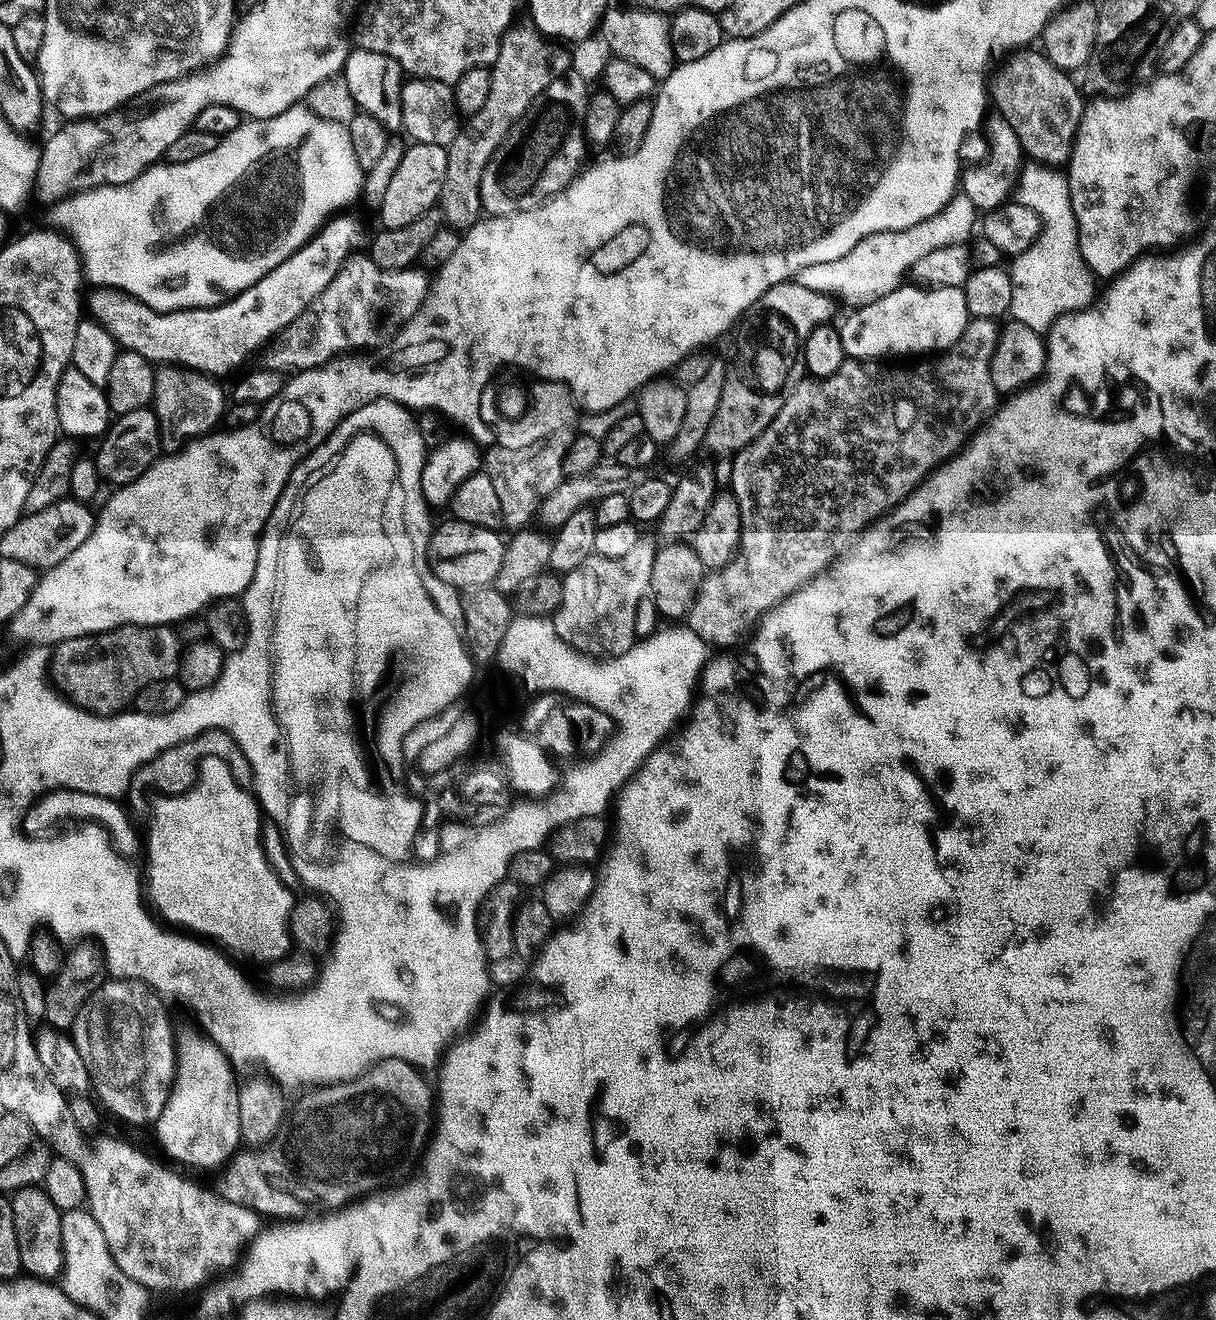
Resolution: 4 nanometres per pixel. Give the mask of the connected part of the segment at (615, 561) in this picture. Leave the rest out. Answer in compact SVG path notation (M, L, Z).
M644 534L620 558L594 554L574 566L574 570L563 573L562 598L551 617L558 638L585 654L610 657L629 652L638 639L634 630L634 614L638 610L638 602L649 591L657 547L657 541Z

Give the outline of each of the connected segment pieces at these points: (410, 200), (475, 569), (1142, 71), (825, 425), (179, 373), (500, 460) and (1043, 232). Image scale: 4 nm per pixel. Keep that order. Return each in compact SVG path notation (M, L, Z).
M409 143L402 154L402 162L394 170L386 185L386 194L378 205L381 229L410 226L414 218L422 218L429 210L437 207L442 194L442 182L446 182L447 147L429 143Z
M448 518L445 524L437 523L428 537L428 565L442 582L457 590L483 588L491 585L498 574L498 566L504 557L505 537L495 528L474 526Z
M1168 4L1160 14L1152 16L1152 20L1136 20L1126 24L1116 38L1110 42L1100 42L1096 36L1094 38L1094 52L1090 61L1092 68L1092 88L1093 93L1106 96L1123 96L1124 93L1139 88L1141 84L1148 83L1157 75L1160 55L1170 42L1170 34L1182 23L1183 18L1180 10L1172 4Z
M973 316L969 319L962 338L958 338L958 342L954 342L939 354L932 354L927 358L905 363L908 364L905 368L891 368L888 365L891 363L888 362L848 358L845 359L842 366L838 366L838 370L834 370L834 374L801 379L796 387L788 393L786 402L782 406L782 410L778 410L774 422L770 422L770 426L766 426L766 430L762 430L762 434L758 434L758 438L754 438L754 442L750 442L732 456L733 478L730 491L740 504L740 513L742 514L740 547L736 549L735 556L725 568L709 571L705 575L702 586L688 611L686 627L694 630L694 634L698 634L698 638L702 638L704 643L709 646L732 644L739 636L745 635L744 637L747 637L769 608L780 604L790 594L797 592L802 585L809 584L841 552L847 549L853 537L863 532L869 524L880 519L885 512L890 512L896 505L901 504L928 477L930 472L936 471L944 461L951 460L968 443L972 433L987 421L997 407L998 393L990 378L990 358L999 336L1000 328L996 320Z
M180 366L156 368L154 394L150 407L158 418L160 446L165 453L171 454L183 448L187 441L195 440L197 436L209 435L223 421L226 392L216 384L219 383L205 372L185 370Z
M567 431L552 433L548 436L547 442L541 442L530 446L525 446L520 450L504 449L499 446L492 446L492 449L485 451L482 456L483 471L488 473L490 482L494 482L494 490L498 494L498 498L502 501L502 514L504 515L504 528L508 530L519 530L529 523L528 519L533 519L537 513L539 506L550 494L550 490L554 490L554 486L558 486L564 479L564 471L562 470L562 462L566 458L566 450L568 449L568 441L570 439Z
M1028 162L1021 167L1020 178L1014 189L1015 203L1030 206L1034 214L1040 219L1039 237L1030 246L1030 249L1013 257L1009 265L1011 274L1011 302L1008 314L1011 319L1026 324L1035 332L1044 334L1052 327L1058 316L1067 312L1079 311L1093 303L1095 277L1089 271L1082 258L1080 243L1078 242L1077 222L1074 218L1074 206L1070 198L1067 175L1059 167L1049 166L1044 162Z

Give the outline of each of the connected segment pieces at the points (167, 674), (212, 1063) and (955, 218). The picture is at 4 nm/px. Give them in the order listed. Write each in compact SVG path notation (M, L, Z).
M121 624L118 628L91 632L89 636L70 638L55 645L48 657L48 675L52 687L76 707L84 708L93 716L115 716L135 701L142 686L173 679L180 671L181 655L182 641L175 627L167 624Z
M188 1028L175 1037L176 1077L154 1128L161 1146L174 1159L196 1168L216 1170L242 1144L238 1122L239 1087L232 1073L233 1061L211 1035L201 1032Z
M957 191L937 213L926 217L900 231L875 232L858 242L850 252L832 262L814 263L796 272L795 281L800 286L816 290L824 295L842 299L857 308L872 300L884 297L901 285L902 276L915 265L923 255L951 244L967 243L976 224L978 210L964 191Z

